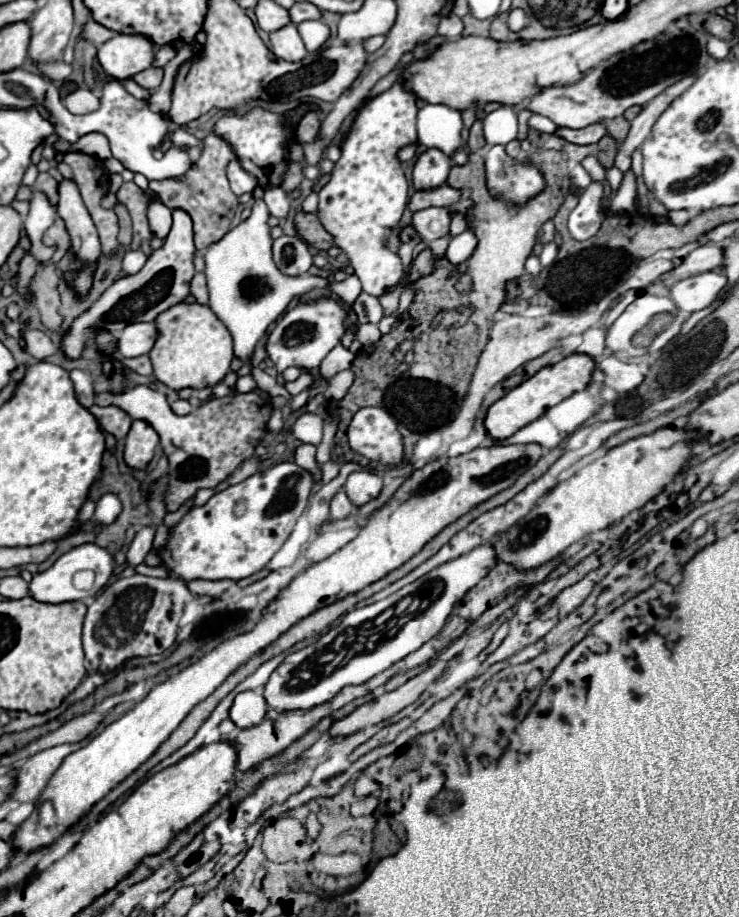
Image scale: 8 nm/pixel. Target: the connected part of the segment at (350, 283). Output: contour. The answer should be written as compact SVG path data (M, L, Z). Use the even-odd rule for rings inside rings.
M351 274L351 276L347 276L347 280L343 280L343 282L339 282L339 284L333 284L333 290L341 296L343 302L353 304L353 300L355 300L355 298L359 296L359 292L361 292L361 282L359 282L359 278L357 278L355 274Z

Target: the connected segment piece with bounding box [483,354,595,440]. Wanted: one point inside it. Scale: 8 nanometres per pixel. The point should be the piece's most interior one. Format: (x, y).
(550, 385)

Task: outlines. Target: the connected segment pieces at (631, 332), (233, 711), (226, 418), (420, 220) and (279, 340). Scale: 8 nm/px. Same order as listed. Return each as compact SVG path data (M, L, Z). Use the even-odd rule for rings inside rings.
M641 294L641 296L637 296L637 300L633 302L633 304L629 304L627 308L625 308L625 312L609 326L609 330L607 330L607 338L605 338L605 346L609 348L609 350L613 350L613 352L627 352L629 356L641 356L641 354L645 354L645 352L653 352L655 348L657 350L661 350L673 336L677 336L679 334L679 330L681 330L681 324L687 320L687 314L685 312L681 312L669 298L665 298L665 296L651 296L651 294ZM663 312L667 312L667 314L671 314L671 324L657 336L657 340L649 346L649 348L635 348L633 344L631 344L631 338L641 330L641 328L645 328L649 322L651 322L651 318L655 316L655 314L663 314Z
M245 690L239 692L229 708L229 718L237 728L251 728L263 722L269 712L269 704L265 702L261 690Z
M71 370L69 372L77 400L91 408L93 404L99 406L119 406L125 410L133 420L145 420L149 422L159 438L163 452L169 458L169 490L165 496L167 510L175 512L187 498L195 496L199 488L215 488L219 482L231 476L231 472L251 458L255 454L255 446L261 442L263 432L267 428L267 422L271 418L269 408L273 412L273 406L269 404L269 394L263 390L253 390L249 394L233 392L225 398L215 398L205 402L201 408L189 412L187 416L173 414L167 398L163 392L153 390L145 384L125 386L119 392L99 392L95 390L95 380L85 370Z
M427 208L413 212L413 226L417 234L427 242L445 236L449 232L449 220L451 220L449 208L435 208L435 210Z
M319 298L311 304L297 304L277 320L275 328L267 336L267 342L265 342L267 356L273 360L279 372L283 372L289 366L299 366L305 370L317 368L321 360L329 354L329 350L343 338L345 316L347 314L343 306L329 298Z

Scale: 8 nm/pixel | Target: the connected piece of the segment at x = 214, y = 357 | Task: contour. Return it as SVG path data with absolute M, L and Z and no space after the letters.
M179 302L155 318L157 340L149 352L153 374L159 382L173 390L215 386L229 372L233 360L233 338L225 324L213 314L207 304Z

